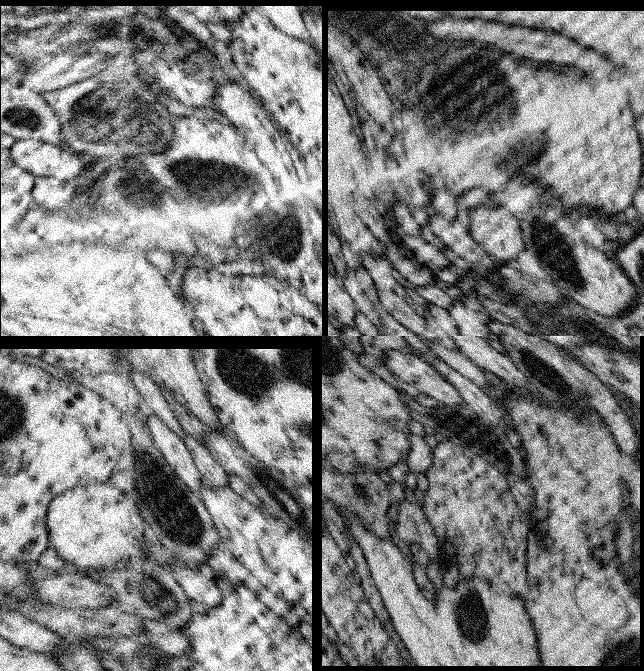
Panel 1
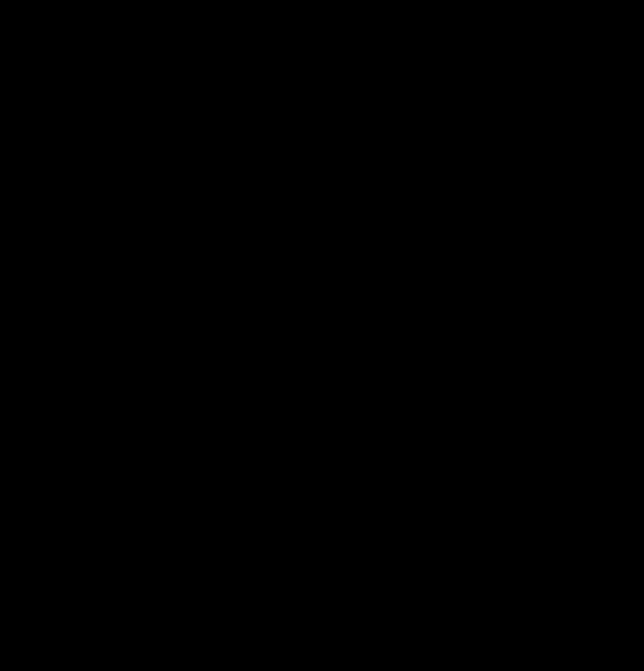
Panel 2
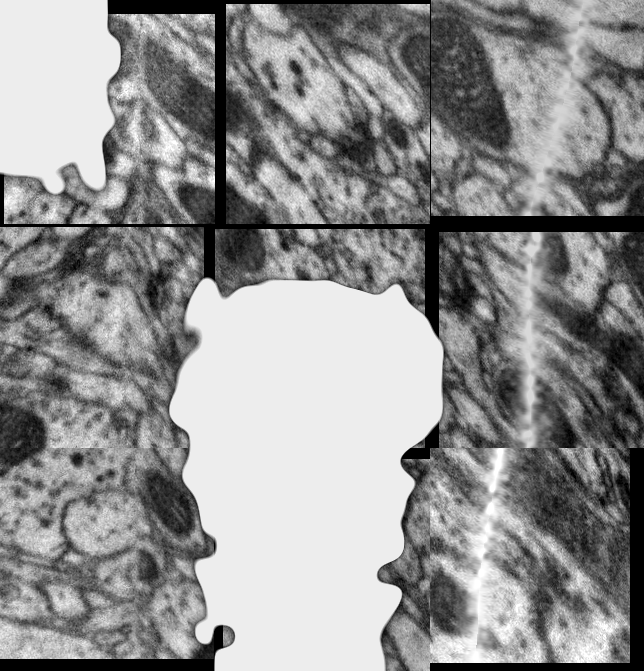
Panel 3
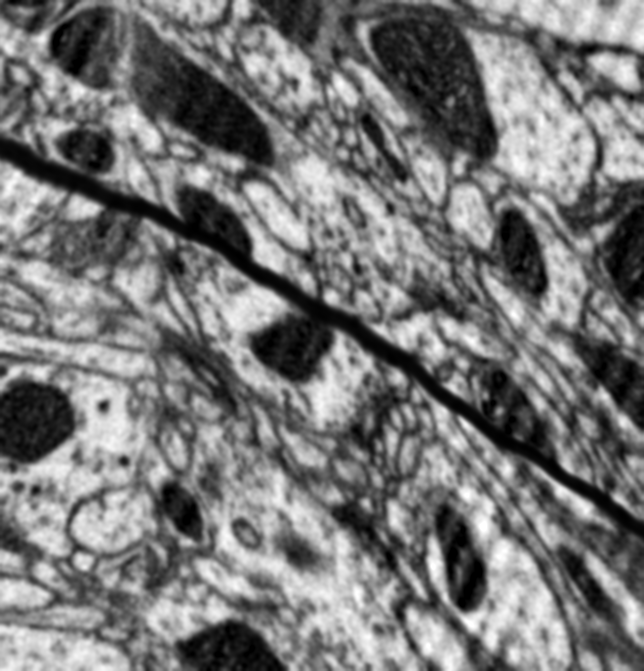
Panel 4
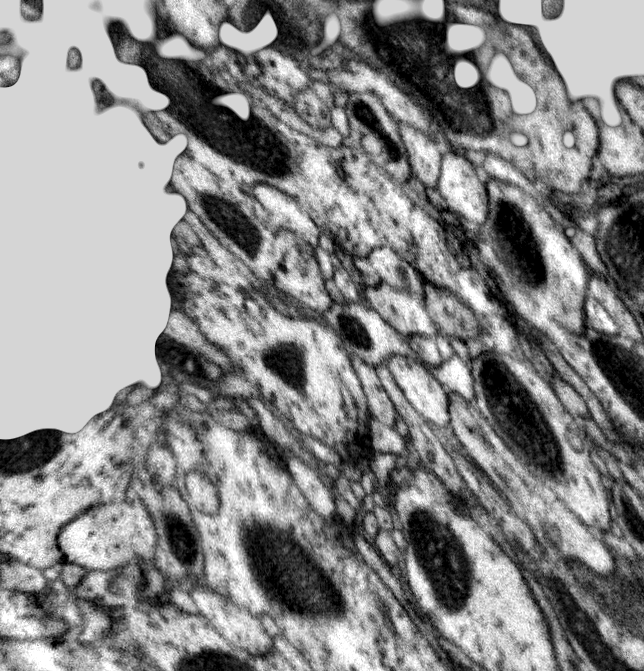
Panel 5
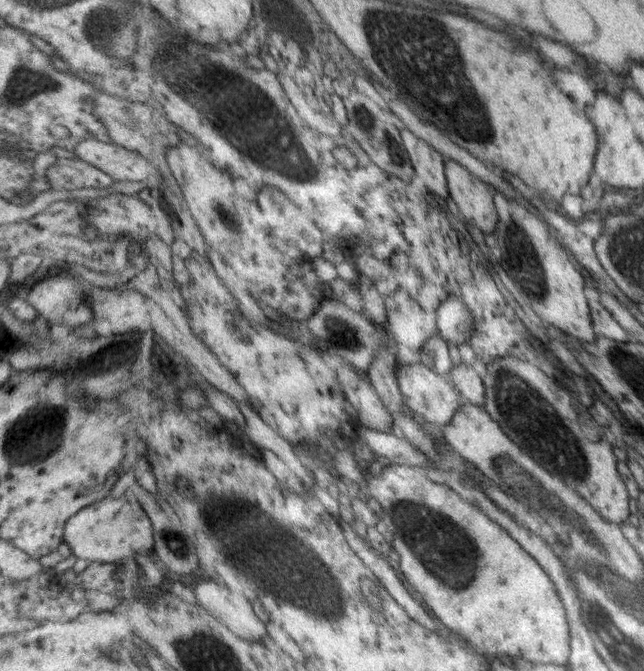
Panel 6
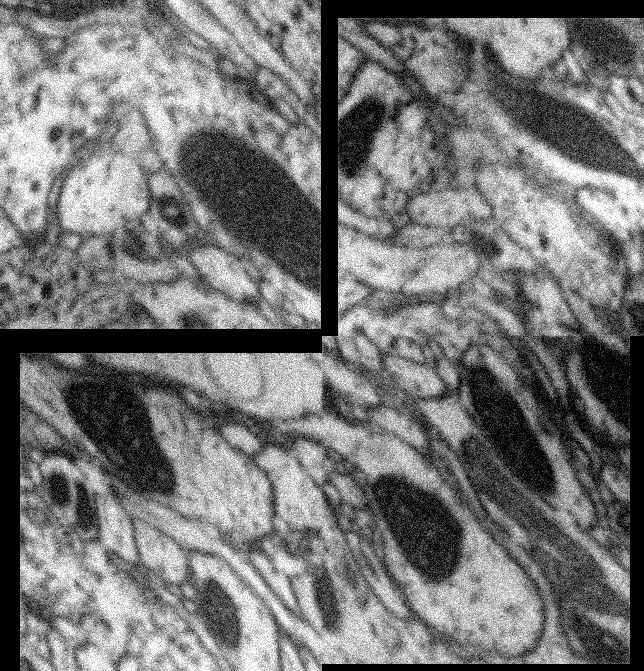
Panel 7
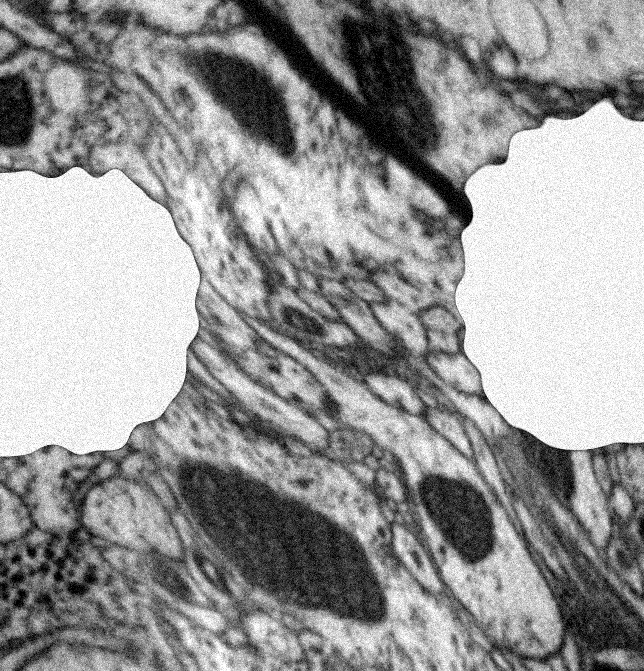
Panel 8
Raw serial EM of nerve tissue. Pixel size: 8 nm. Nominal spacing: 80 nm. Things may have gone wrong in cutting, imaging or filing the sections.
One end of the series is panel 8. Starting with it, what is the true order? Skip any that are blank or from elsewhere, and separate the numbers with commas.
8, 7, 6, 5, 4, 3, 1

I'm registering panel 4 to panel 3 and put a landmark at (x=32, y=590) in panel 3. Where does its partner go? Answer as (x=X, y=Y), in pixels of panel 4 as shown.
(x=37, y=590)

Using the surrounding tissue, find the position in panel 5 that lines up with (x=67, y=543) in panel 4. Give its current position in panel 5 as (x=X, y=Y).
(x=51, y=557)

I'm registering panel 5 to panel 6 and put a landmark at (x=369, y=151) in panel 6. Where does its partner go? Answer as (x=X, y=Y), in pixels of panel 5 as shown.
(x=357, y=149)

